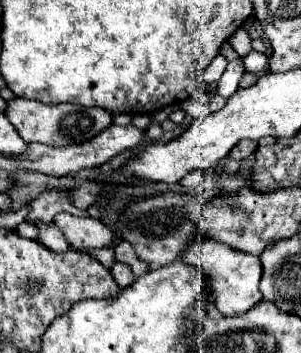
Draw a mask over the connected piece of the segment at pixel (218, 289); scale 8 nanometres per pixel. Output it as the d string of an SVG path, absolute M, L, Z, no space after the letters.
M205 234L205 238L195 238L193 244L189 246L189 252L185 250L185 254L181 254L179 260L189 266L195 266L201 272L201 278L205 278L205 286L209 290L209 298L223 316L243 314L245 310L253 308L263 300L259 292L261 280L259 256L241 254L239 250L233 250L231 246L217 242L215 238L209 238L209 234Z

